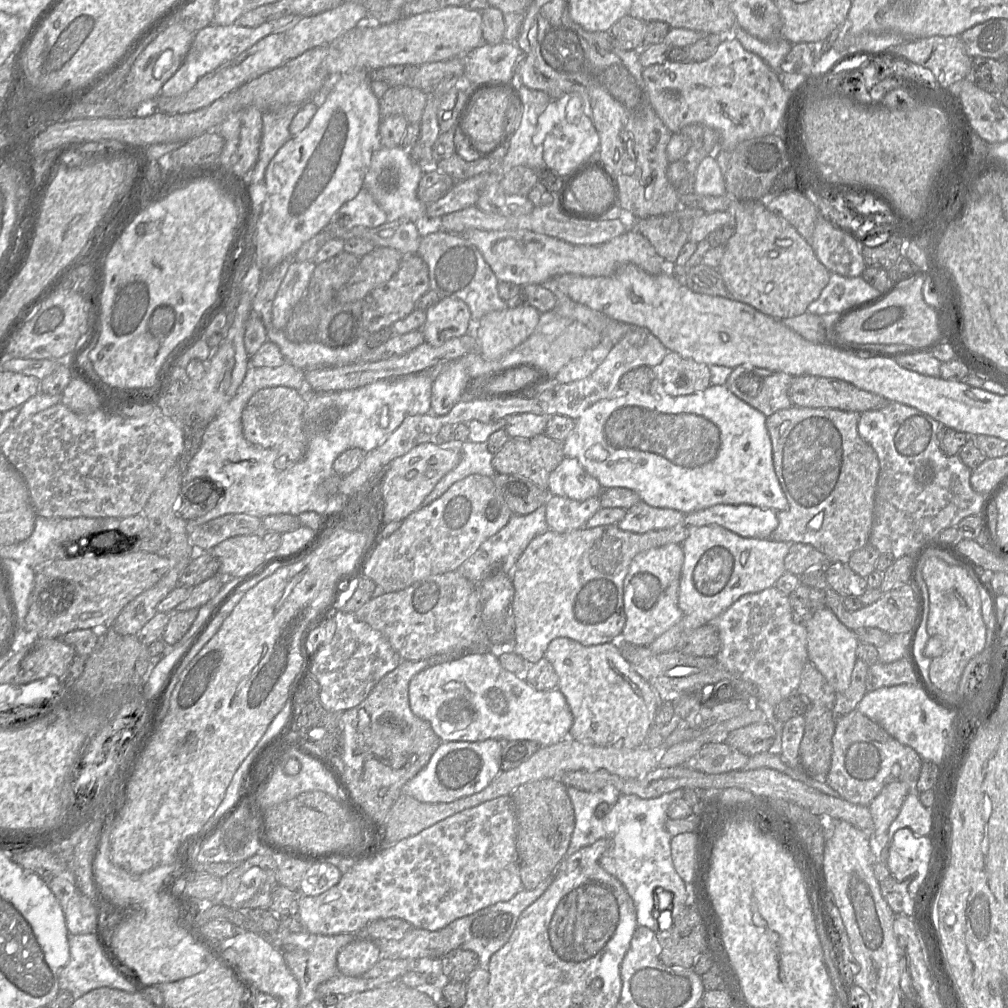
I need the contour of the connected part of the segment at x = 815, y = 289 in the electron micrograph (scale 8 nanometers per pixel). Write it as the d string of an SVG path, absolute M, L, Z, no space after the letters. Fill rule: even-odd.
M734 201L732 213L735 231L717 268L730 298L778 320L805 313L827 286L830 271L788 221L766 208L765 201Z

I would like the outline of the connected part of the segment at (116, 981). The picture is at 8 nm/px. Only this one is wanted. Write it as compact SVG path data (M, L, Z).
M69 934L68 944L70 957L66 966L60 971L59 989L69 992L75 1000L98 988L111 988L128 993L144 989L122 973L109 954L103 936Z

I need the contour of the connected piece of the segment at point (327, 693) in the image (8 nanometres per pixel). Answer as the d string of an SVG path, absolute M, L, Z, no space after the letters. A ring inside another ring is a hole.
M337 610L333 612L333 617L336 623L334 636L329 643L318 648L313 655L310 672L320 685L317 700L327 711L340 714L360 704L380 679L394 670L402 660L380 631L358 619L355 613Z

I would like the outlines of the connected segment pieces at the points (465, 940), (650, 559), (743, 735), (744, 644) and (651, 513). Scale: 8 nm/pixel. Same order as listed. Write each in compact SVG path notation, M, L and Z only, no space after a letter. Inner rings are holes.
M557 870L532 890L522 890L508 901L498 902L473 914L456 919L437 931L411 929L400 940L374 940L381 951L381 956L391 959L432 959L439 960L454 949L474 951L479 958L479 966L488 969L491 956L504 946L511 937L519 916L536 901L551 885Z
M671 543L637 554L624 580L623 603L626 622L621 644L648 646L683 617L678 606L679 586L684 563L680 544Z
M767 722L751 724L723 735L723 741L751 757L766 753L773 745L776 732Z
M774 586L740 597L709 622L717 628L721 648L717 661L734 676L752 683L764 706L775 706L794 695L808 660L807 630L794 620L789 596Z
M642 501L627 509L625 517L617 523L620 529L635 533L668 529L678 525L685 525L683 512L654 507Z

